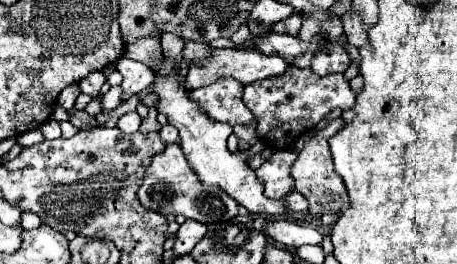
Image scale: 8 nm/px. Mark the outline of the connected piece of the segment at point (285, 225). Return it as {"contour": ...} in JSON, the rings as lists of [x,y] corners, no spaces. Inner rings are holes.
{"contour":[[[267,219],[265,235],[285,247],[301,247],[301,245],[321,245],[323,235],[307,225],[297,225],[287,219]]]}

